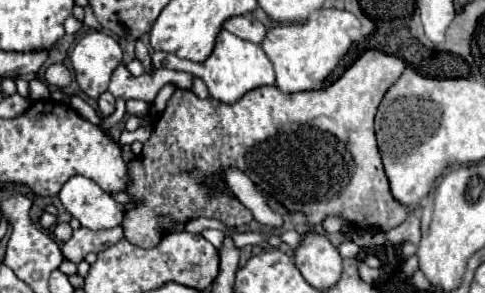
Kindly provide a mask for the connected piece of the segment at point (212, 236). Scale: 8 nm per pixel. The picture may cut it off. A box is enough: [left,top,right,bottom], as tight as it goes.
[201,230,225,252]

